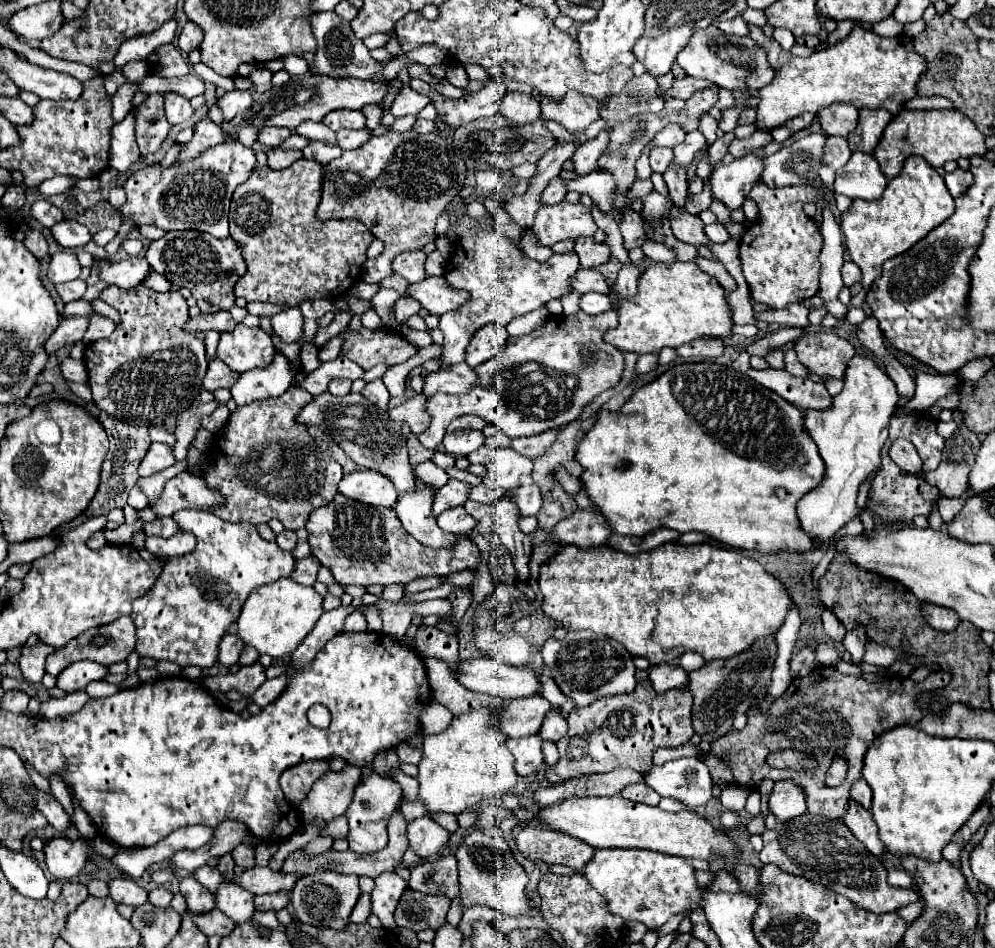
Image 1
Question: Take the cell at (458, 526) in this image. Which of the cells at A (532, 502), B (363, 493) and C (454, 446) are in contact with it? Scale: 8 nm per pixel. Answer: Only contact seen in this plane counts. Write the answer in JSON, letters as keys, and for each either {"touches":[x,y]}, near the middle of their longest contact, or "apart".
{"A":"apart","B":"apart","C":"apart"}

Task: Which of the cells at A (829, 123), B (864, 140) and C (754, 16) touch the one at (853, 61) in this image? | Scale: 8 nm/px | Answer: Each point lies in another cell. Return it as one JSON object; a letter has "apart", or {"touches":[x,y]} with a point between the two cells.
{"A":{"touches":[839,102]},"B":{"touches":[878,109]},"C":{"touches":[755,25]}}

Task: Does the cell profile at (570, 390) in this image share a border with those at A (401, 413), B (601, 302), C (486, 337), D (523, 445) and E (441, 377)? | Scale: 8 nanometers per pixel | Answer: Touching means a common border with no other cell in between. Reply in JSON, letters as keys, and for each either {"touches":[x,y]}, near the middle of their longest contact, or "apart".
{"A":{"touches":[428,417]},"B":{"touches":[595,314]},"C":{"touches":[493,356]},"D":{"touches":[535,434]},"E":{"touches":[458,394]}}

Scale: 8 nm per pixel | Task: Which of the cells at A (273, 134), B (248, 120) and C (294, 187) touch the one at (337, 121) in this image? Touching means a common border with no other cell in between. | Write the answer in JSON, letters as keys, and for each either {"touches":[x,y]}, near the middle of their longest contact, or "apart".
{"A":"apart","B":{"touches":[340,109]},"C":"apart"}

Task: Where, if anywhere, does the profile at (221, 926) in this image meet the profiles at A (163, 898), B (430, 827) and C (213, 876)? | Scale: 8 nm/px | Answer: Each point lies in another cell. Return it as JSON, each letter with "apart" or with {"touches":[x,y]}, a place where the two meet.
{"A":"apart","B":"apart","C":"apart"}

